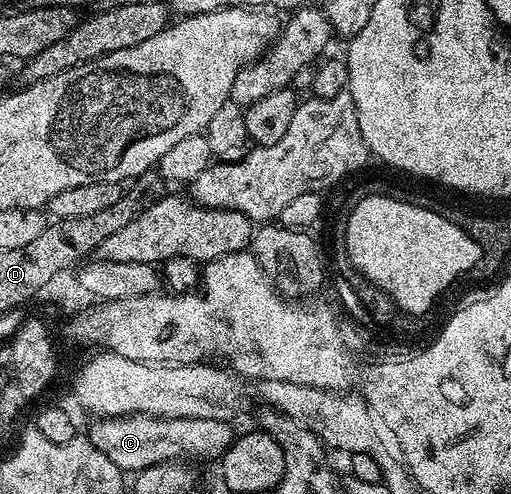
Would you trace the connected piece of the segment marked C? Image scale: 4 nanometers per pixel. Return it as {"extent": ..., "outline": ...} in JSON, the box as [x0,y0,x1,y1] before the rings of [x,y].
{"extent":[87,413,235,471],"outline":[[[136,413],[130,417],[103,417],[92,422],[94,425],[90,427],[87,432],[87,440],[95,447],[99,447],[99,451],[103,451],[103,455],[107,455],[107,459],[111,459],[111,463],[115,463],[115,467],[119,467],[122,471],[136,471],[139,469],[146,469],[152,465],[164,465],[166,463],[177,463],[182,459],[189,459],[185,457],[198,457],[201,461],[216,462],[224,455],[225,452],[231,448],[235,440],[234,426],[228,421],[220,421],[219,419],[191,419],[190,417],[152,417],[146,413]]]}

